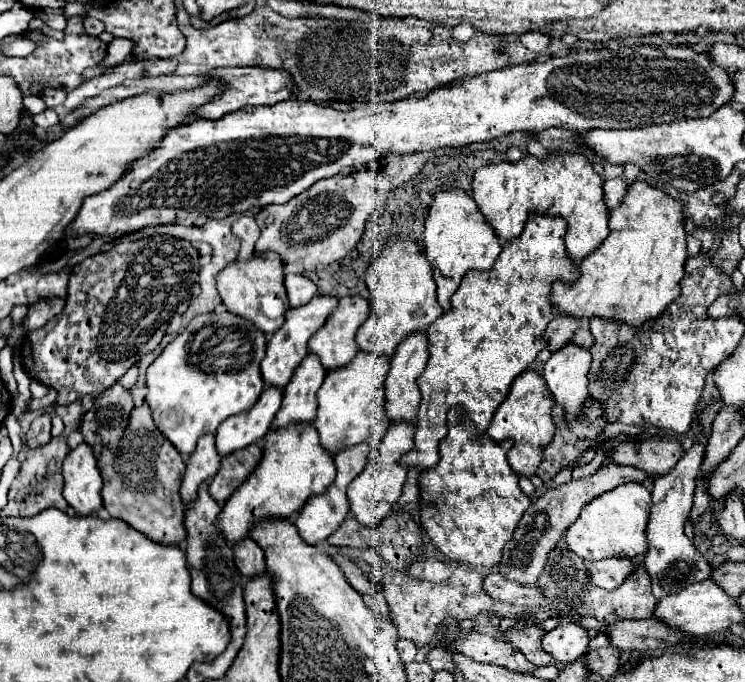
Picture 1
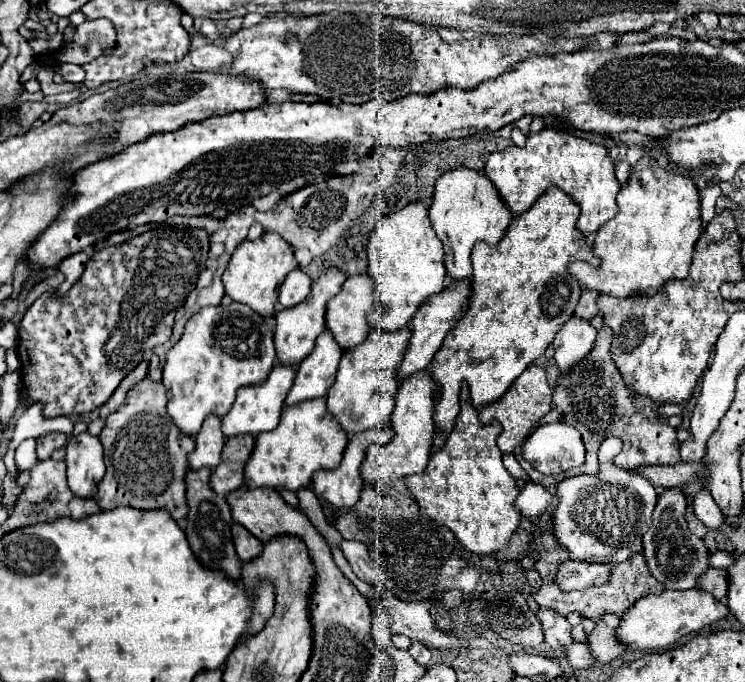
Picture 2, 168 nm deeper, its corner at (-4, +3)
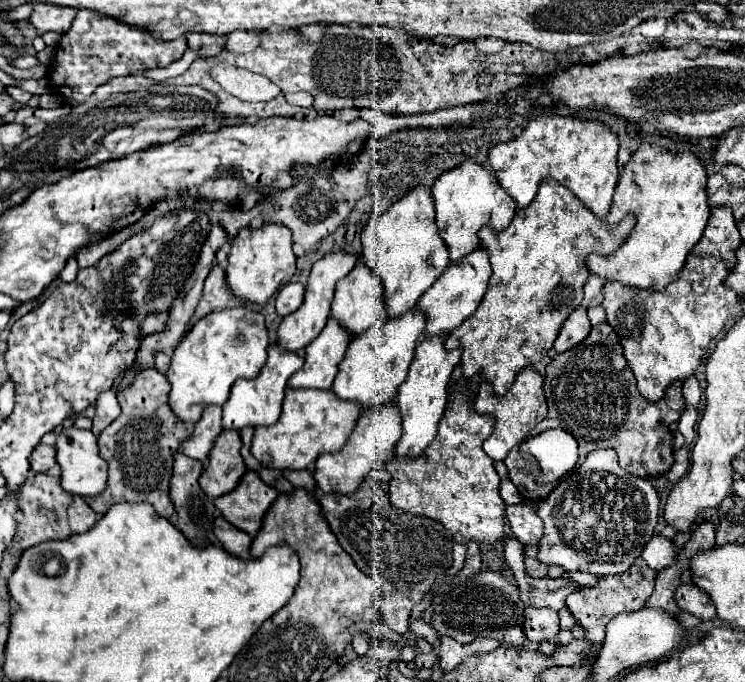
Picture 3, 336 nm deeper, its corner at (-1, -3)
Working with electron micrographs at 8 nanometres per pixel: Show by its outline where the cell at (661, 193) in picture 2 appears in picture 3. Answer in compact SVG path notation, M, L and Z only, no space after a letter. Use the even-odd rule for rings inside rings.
M641 143L619 175L613 205L607 215L607 223L611 227L627 215L635 215L637 223L615 253L607 257L599 253L589 254L589 271L607 281L661 291L669 281L677 279L689 251L703 235L703 229L711 215L705 189L707 169L697 153L673 153L659 145Z

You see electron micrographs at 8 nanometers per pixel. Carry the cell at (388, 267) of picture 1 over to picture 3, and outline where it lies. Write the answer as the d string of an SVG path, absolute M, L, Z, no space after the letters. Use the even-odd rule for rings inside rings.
M417 185L395 201L383 215L369 219L361 235L362 260L383 279L389 317L403 315L439 279L449 265L449 249L437 233L431 189Z

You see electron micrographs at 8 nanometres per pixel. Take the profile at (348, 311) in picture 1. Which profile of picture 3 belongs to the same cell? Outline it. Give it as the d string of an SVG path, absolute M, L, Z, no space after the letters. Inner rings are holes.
M359 261L357 267L337 283L335 299L331 303L331 317L337 319L351 335L361 335L361 331L367 331L375 323L385 323L389 318L383 289L385 287L381 283L381 277L377 277L363 261Z

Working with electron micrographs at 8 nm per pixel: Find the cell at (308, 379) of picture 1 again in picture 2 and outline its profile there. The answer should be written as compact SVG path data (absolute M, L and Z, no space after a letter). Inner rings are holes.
M324 331L316 339L316 347L310 357L300 363L292 391L286 397L286 405L298 405L310 399L324 397L330 385L334 383L340 357L342 349L336 345L334 337Z

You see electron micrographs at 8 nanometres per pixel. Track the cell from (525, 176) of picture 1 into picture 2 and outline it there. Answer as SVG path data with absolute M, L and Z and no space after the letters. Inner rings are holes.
M542 129L540 133L528 135L528 141L522 149L510 147L506 151L492 153L486 161L484 173L498 189L500 199L514 217L528 211L534 201L550 187L566 191L580 205L576 229L580 229L586 237L592 237L618 213L616 195L620 191L620 183L614 177L614 163L610 161L606 147L572 137L568 133Z

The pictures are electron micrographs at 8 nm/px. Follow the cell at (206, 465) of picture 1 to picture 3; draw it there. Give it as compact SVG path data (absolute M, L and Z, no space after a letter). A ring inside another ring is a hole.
M209 405L203 409L201 419L195 423L193 433L181 443L181 451L191 457L191 459L199 459L205 463L215 437L223 431L221 425L221 407L217 405Z

